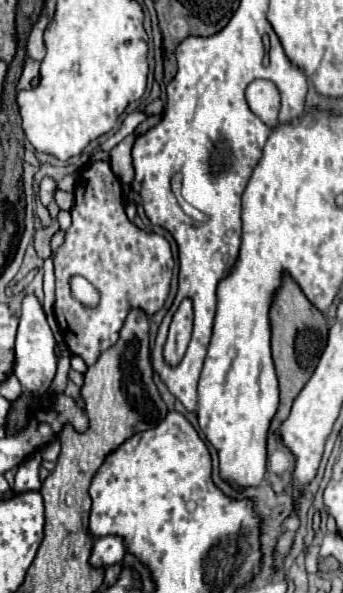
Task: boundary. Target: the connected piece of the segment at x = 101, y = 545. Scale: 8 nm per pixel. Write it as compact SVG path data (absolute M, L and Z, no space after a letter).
M102 537L94 543L90 565L94 569L108 569L110 565L118 565L124 559L124 545L120 537Z

